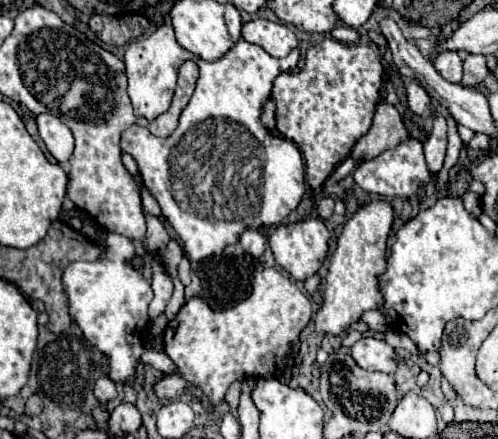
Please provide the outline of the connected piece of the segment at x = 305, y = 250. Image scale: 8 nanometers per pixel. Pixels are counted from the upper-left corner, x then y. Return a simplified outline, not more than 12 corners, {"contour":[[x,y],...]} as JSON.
{"contour":[[322,219],[276,227],[270,249],[294,279],[316,275],[328,257]]}

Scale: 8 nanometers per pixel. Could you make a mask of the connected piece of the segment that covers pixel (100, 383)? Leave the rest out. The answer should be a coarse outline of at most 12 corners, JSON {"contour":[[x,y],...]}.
{"contour":[[100,377],[94,395],[100,403],[116,397],[116,385],[110,377]]}

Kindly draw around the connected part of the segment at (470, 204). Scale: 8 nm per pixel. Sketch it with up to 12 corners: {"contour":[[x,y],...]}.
{"contour":[[464,193],[462,201],[472,217],[480,217],[480,195]]}

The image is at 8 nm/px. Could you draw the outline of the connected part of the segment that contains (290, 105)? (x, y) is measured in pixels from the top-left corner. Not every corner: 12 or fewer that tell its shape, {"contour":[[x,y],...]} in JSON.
{"contour":[[332,37],[274,81],[319,191],[370,131],[382,63]]}

